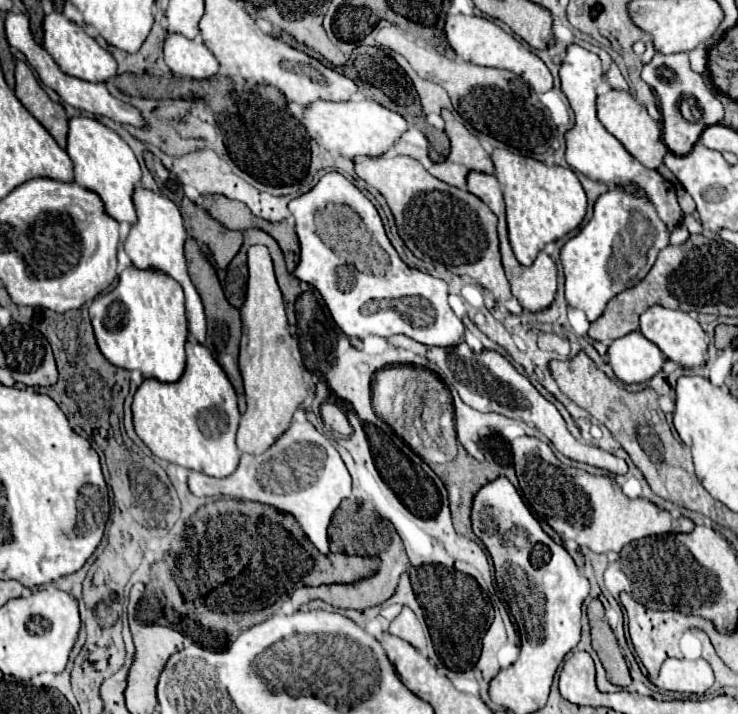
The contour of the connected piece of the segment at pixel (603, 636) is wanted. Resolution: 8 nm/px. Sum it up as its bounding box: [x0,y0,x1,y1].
[587,599,631,687]

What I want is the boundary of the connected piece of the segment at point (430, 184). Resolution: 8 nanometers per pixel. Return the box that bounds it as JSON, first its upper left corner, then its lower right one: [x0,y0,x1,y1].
[355,155,523,313]

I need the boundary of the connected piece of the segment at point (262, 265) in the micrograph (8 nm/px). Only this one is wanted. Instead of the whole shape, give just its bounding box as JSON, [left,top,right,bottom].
[237,245,307,455]

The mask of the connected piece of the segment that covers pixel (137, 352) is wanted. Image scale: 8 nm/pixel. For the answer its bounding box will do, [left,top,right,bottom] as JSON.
[89,267,189,383]

